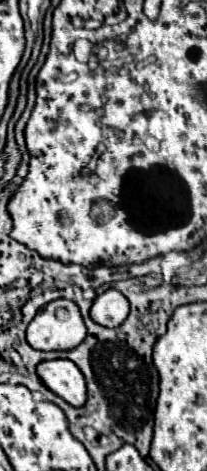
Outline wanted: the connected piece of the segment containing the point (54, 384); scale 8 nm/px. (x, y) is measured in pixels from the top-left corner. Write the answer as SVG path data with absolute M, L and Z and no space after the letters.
M47 360L37 366L39 380L71 406L87 402L87 386L81 370L71 360Z

